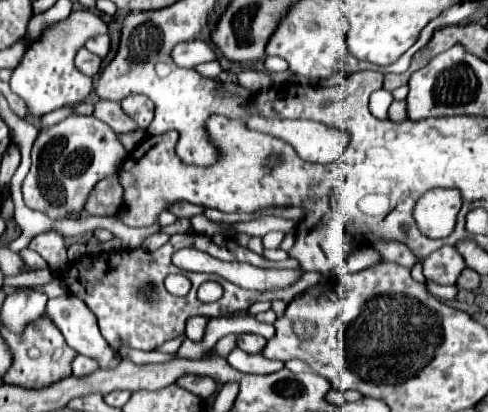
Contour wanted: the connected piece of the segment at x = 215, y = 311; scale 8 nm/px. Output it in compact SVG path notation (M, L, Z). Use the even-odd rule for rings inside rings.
M174 234L170 236L170 240L158 248L156 252L144 252L144 250L130 250L126 254L122 254L122 258L126 258L124 266L112 268L108 272L104 272L102 276L92 276L92 280L96 280L96 284L92 286L78 286L78 278L72 282L72 268L64 274L64 282L68 286L68 290L82 298L86 302L86 306L96 314L98 318L98 326L102 336L106 338L106 342L110 344L110 348L118 348L118 346L128 346L128 348L138 348L138 350L154 350L158 346L162 346L166 340L176 338L180 334L184 334L184 324L190 316L206 316L206 318L214 318L214 316L228 316L228 314L236 314L236 312L244 312L248 310L254 302L258 300L274 300L274 298L282 298L284 302L290 302L294 296L302 294L304 290L316 286L322 278L322 274L318 272L304 272L302 274L302 284L292 284L286 290L264 290L264 292L256 292L256 290L246 290L240 288L216 274L186 274L184 270L176 268L170 260L170 256L178 250L178 248L196 248L202 250L218 260L224 262L246 262L258 268L298 268L298 262L288 258L284 262L270 262L264 256L254 254L248 248L242 248L236 244L234 238L230 236L202 236L202 234ZM168 274L184 274L190 278L192 282L192 290L188 296L178 298L178 296L170 296L164 288L164 278ZM204 282L218 282L224 288L224 294L220 300L216 302L200 302L196 292L200 288L200 284Z

